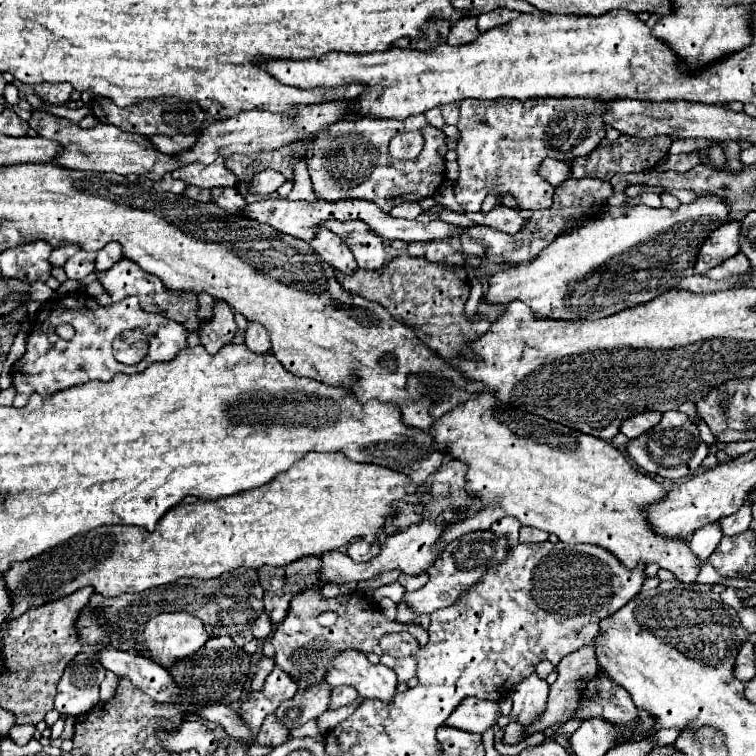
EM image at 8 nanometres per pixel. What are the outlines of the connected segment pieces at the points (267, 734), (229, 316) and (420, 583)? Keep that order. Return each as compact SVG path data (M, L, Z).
M269 714L261 724L261 730L257 734L257 744L279 746L285 742L287 734L289 734L289 730L275 718L275 714Z
M215 302L215 316L213 322L205 322L197 330L201 344L209 354L217 354L225 344L233 342L237 334L237 324L233 320L233 310L223 302Z
M401 574L399 576L399 584L405 586L407 592L419 590L419 588L423 588L427 584L427 574L423 574L423 576L407 576L407 574Z

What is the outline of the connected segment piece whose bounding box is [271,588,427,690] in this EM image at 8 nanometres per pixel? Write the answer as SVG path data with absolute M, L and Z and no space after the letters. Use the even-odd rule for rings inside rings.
M305 590L305 594L297 594L297 598L293 598L289 614L285 616L285 620L277 626L277 630L271 636L271 644L275 646L275 666L279 666L281 670L285 670L287 674L293 676L293 680L299 684L299 688L309 688L313 686L313 682L323 682L325 680L325 666L329 662L329 658L333 658L333 654L339 654L347 648L355 648L359 652L375 652L381 656L381 664L389 666L391 670L395 670L399 682L409 682L415 672L417 672L417 660L415 658L393 658L389 654L385 654L379 648L379 640L385 634L391 632L411 632L419 646L427 644L427 630L421 626L409 626L409 624L397 624L397 622L389 622L381 610L375 610L363 594L355 592L349 596L337 596L337 598L321 598L319 590ZM321 612L335 612L339 618L333 626L323 628L317 622L317 616Z

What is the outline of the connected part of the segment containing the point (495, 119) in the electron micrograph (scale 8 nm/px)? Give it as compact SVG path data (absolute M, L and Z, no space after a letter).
M501 98L497 102L461 102L459 104L459 142L457 142L457 162L459 162L459 178L453 186L457 202L465 208L465 212L479 212L487 194L505 196L511 194L519 208L525 210L545 210L551 206L553 188L539 178L537 170L545 158L573 160L577 156L585 156L597 148L597 144L605 138L605 114L607 106L601 100L591 98L547 98L545 102L513 102L509 98Z

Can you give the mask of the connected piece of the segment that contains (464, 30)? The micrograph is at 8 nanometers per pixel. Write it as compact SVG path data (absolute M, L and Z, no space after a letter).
M467 16L467 18L461 18L455 24L451 24L451 32L449 32L447 44L467 44L469 40L475 40L477 36L479 36L477 18L475 16Z

